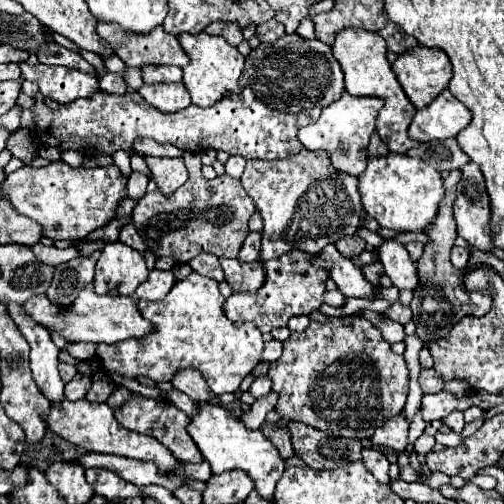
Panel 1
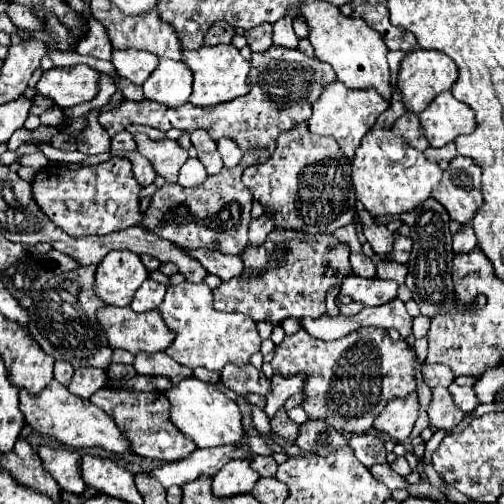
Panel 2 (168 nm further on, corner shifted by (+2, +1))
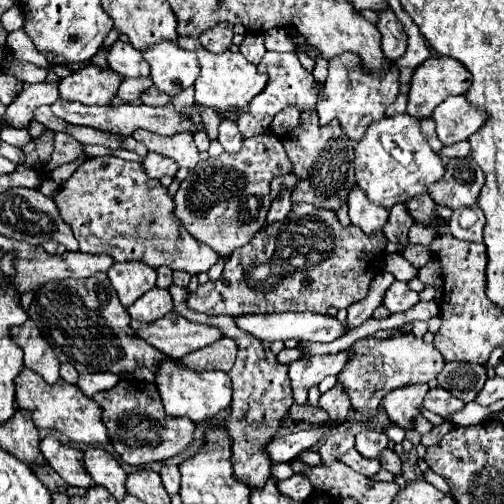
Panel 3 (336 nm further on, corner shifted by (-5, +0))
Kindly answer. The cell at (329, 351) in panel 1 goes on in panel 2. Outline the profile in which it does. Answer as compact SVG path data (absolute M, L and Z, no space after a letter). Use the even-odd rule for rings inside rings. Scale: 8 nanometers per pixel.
M381 328L357 330L331 342L321 342L305 334L305 330L299 330L293 336L285 336L275 348L271 366L281 374L309 372L303 390L307 394L303 408L309 418L325 418L337 430L363 434L373 428L373 420L391 398L415 392L415 360L413 346L403 338L391 340Z

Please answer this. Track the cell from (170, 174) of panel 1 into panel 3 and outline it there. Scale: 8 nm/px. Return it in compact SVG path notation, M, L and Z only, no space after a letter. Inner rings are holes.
M134 131L132 137L148 147L148 151L154 151L158 155L170 157L178 163L178 167L196 167L198 159L198 147L192 139L192 133L178 133L172 137L160 137L150 131Z

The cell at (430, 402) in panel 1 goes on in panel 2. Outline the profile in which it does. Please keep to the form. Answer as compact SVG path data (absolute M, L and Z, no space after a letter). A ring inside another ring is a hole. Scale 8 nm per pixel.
M449 386L449 392L453 394L453 400L455 404L463 410L463 412L471 412L479 406L479 400L477 400L477 394L473 390L473 386Z

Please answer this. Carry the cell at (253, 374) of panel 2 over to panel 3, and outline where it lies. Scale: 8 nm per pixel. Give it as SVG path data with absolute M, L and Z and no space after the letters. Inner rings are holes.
M204 315L202 323L220 327L222 335L238 343L238 357L234 367L228 373L232 379L232 389L234 389L232 415L228 417L228 429L232 435L232 469L234 469L236 481L242 481L252 489L264 487L264 483L270 479L272 461L260 447L274 437L282 417L294 403L292 387L288 379L288 367L280 365L274 353L264 351L258 339L252 339L252 335L248 335L246 331L240 331L240 327L236 327L236 321L232 317Z

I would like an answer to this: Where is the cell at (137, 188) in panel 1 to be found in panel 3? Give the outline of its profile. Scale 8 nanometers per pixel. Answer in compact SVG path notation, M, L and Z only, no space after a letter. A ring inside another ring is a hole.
M148 153L142 159L142 165L144 165L146 175L152 177L152 179L162 179L164 175L174 177L174 173L178 171L178 165L172 159L162 157L162 155L156 155L156 153Z

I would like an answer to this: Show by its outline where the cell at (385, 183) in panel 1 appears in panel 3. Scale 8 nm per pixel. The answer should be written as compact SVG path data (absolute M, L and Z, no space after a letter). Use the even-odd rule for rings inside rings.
M408 115L384 117L382 121L372 123L354 147L354 167L358 187L372 203L386 209L428 193L428 185L440 181L444 175L440 155L434 153L422 137L418 119L412 121Z

